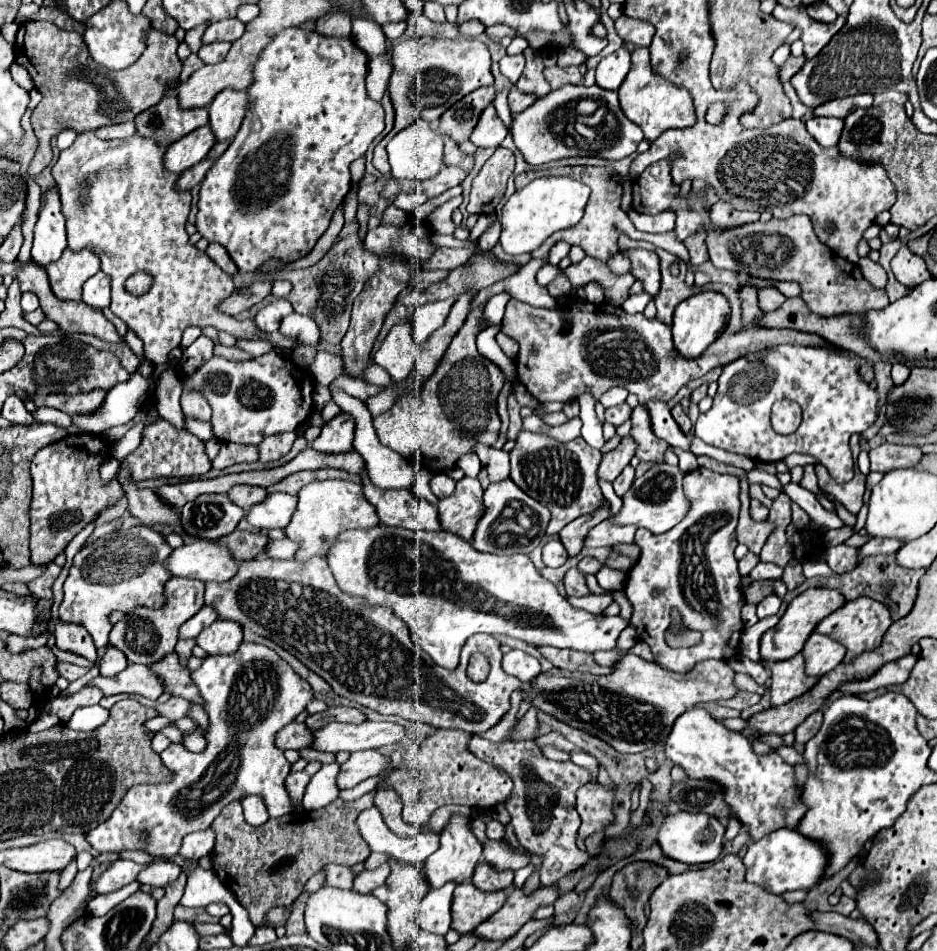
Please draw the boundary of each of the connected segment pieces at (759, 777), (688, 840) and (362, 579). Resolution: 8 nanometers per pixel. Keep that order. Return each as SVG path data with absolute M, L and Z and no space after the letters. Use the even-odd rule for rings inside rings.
M693 707L677 717L665 741L667 757L681 765L693 779L713 779L725 787L727 803L743 825L751 827L751 839L757 841L779 827L795 827L805 809L799 801L799 791L793 781L793 767L775 751L759 757L751 749L751 741L729 731L705 709Z
M677 811L677 813L669 813L665 817L665 821L657 833L657 841L669 857L679 859L687 865L699 865L699 863L711 863L721 855L723 835L725 835L725 827L719 823L717 817L711 817L707 813Z
M377 525L375 529L367 531L347 531L341 533L339 541L331 547L329 567L341 591L353 597L363 597L369 605L393 609L393 613L409 625L413 641L437 665L447 669L455 669L455 665L459 665L459 653L465 641L473 633L481 631L491 635L503 633L535 647L551 645L595 653L615 649L621 631L628 626L628 622L620 616L593 615L571 607L567 599L559 595L555 585L535 571L529 555L515 553L503 557L483 553L447 531L409 531L387 525Z

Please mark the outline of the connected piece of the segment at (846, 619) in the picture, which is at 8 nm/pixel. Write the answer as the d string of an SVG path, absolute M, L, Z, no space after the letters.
M857 597L853 601L847 601L843 607L839 607L837 611L833 611L829 617L825 617L821 623L817 623L815 631L829 635L831 639L839 641L847 651L845 657L841 661L841 665L849 665L853 663L855 657L859 657L865 651L873 651L881 645L885 631L889 629L889 625L893 623L889 609L885 605L881 605L879 601L871 599L871 597Z

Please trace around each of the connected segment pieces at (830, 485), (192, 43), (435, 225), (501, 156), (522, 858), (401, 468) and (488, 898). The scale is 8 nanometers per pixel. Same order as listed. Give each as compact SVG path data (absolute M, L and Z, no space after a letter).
M815 465L815 473L819 479L819 487L831 495L831 499L843 503L853 515L859 513L863 505L863 493L865 493L865 475L855 467L855 477L849 483L837 483L823 465Z
M205 23L205 25L197 25L197 27L193 27L193 29L187 31L185 41L187 41L187 45L191 47L193 53L197 53L197 51L201 49L201 37L203 37L203 31L205 31L207 27L209 27L209 23Z
M457 196L439 206L427 218L427 224L430 224L434 232L444 235L452 235L457 228L453 223L451 216L455 209L462 203L462 196Z
M497 147L495 153L485 161L479 175L473 179L469 195L469 213L493 213L505 195L507 179L515 169L515 155L509 149Z
M499 839L499 841L487 841L483 843L483 857L491 863L497 865L497 869L521 869L525 867L529 861L531 861L531 853L521 853L521 851L515 851L505 839Z
M331 391L331 395L333 395L333 401L341 407L341 411L353 415L355 421L357 421L353 447L355 447L355 451L365 459L365 467L367 467L367 471L369 471L371 481L373 481L375 485L383 487L383 489L387 489L387 487L393 487L393 489L411 487L411 485L415 483L415 477L417 477L413 465L409 465L409 461L407 461L405 457L399 457L399 453L391 451L391 449L387 449L387 447L383 447L383 445L379 443L377 433L375 433L375 429L373 429L371 413L369 413L369 409L365 407L365 403L359 401L359 399L355 399L355 397L351 397L351 395L347 395L347 393L343 393L343 391Z
M471 881L457 885L451 913L451 927L461 935L473 931L479 923L487 921L505 903L505 891L479 891Z

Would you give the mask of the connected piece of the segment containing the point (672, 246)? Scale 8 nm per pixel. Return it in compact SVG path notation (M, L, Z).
M674 231L660 234L653 234L654 245L660 245L662 248L673 255L677 256L679 259L689 263L689 252L684 246L683 242L677 239Z

